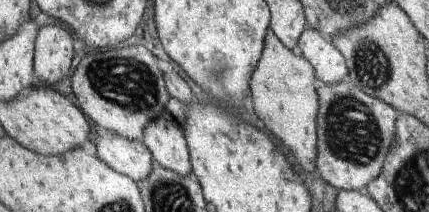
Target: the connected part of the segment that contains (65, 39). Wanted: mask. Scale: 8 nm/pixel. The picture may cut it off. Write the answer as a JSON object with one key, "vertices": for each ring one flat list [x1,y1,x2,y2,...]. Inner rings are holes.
{"vertices":[[41,27,35,45,35,73,42,84,56,83,70,73,74,61,74,37,68,27]]}

